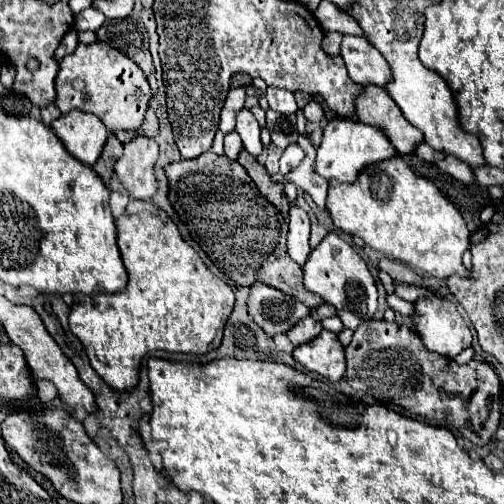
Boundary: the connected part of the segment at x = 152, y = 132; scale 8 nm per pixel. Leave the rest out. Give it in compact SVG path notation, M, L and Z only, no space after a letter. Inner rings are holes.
M149 109L149 111L151 111L151 113L147 113L147 117L145 117L143 125L139 127L139 135L145 135L145 137L155 137L155 135L159 133L159 121L157 121L157 117L155 117L153 109Z

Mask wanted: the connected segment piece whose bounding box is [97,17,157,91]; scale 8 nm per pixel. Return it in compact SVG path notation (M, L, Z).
M125 17L121 21L105 21L105 25L97 31L97 37L101 41L109 41L115 49L127 53L143 69L153 91L157 91L153 59L147 43L147 29L141 21L137 21L135 17Z

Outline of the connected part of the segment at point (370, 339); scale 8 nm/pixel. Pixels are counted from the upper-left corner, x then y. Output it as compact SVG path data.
M375 319L353 333L351 343L345 347L345 361L345 381L355 391L373 395L389 409L409 417L423 417L427 423L451 423L479 447L495 437L501 423L501 383L485 361L473 359L467 365L457 365L453 359L429 353L409 325Z

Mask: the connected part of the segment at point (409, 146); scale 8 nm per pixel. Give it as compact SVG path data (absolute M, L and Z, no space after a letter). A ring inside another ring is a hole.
M379 85L363 87L363 95L355 97L355 115L359 121L373 123L375 127L383 129L401 155L411 153L415 145L423 141L421 131L403 119L403 113L395 107L395 101Z

